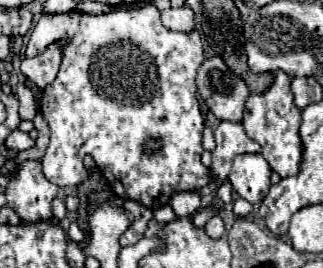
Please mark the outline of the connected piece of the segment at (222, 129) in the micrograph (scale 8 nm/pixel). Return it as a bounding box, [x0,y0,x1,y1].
[211,122,261,182]

